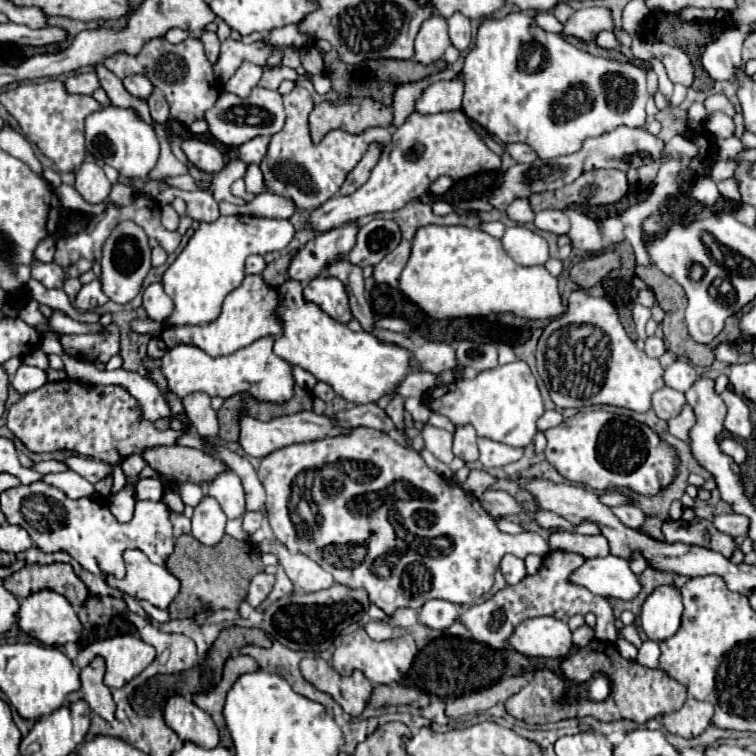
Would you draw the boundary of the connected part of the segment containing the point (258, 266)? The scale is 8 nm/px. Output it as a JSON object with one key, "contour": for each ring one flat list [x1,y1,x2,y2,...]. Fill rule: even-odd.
{"contour":[[252,255,246,259,246,275,252,275,252,273,262,273,266,267,266,261,262,255]]}

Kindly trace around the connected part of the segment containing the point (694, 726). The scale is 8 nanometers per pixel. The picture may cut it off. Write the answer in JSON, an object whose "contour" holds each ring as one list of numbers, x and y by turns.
{"contour":[[688,697,682,709,662,715,662,723,670,733,690,739,700,735,706,729,706,725,710,725,712,715,714,715,712,703]]}

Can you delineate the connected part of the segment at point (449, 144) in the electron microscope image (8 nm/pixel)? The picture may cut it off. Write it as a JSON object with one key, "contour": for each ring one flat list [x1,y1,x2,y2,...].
{"contour":[[462,111,436,113,436,115,420,115,412,113,402,127,398,127,392,135,392,143,380,155,380,161,372,169,370,179,352,195,334,195,318,209,310,211,306,221,308,229,324,233,344,223,356,221,364,215,380,213,380,211,396,211,406,203,418,199,428,191,428,187,442,175,464,179,476,175,480,171,498,171,500,157,490,151,484,139,476,133,476,129,468,123,468,117]]}

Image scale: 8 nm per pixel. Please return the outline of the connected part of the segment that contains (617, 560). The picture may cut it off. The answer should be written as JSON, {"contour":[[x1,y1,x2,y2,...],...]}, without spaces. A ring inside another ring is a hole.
{"contour":[[616,555,586,559,586,563,574,571,572,583,584,585,596,595,622,595,622,599,636,599,642,591,642,583,638,575,630,571,628,561]]}

